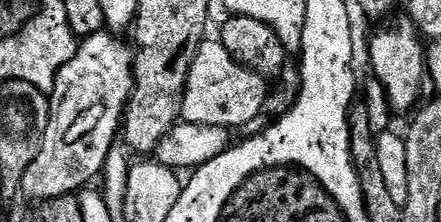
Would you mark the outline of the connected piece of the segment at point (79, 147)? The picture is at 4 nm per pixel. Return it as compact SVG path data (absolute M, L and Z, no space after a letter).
M102 32L84 39L78 45L75 56L57 73L53 81L51 98L56 105L52 107L45 134L41 138L41 150L35 156L31 168L23 176L21 194L32 200L58 198L64 194L80 191L93 177L105 169L109 149L118 141L119 131L123 126L125 103L133 93L133 59L134 51L120 42L113 32Z

